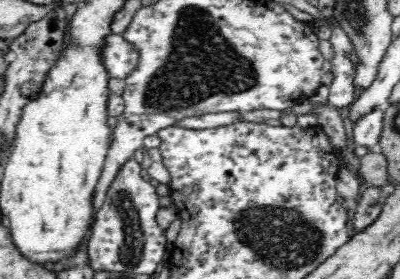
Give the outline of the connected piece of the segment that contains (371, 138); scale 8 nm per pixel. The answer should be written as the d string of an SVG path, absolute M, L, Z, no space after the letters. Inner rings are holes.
M376 106L353 124L354 142L359 146L367 146L368 152L381 152L378 140L383 129L384 113L384 107Z

